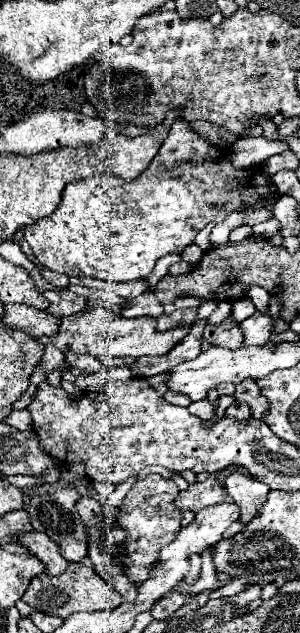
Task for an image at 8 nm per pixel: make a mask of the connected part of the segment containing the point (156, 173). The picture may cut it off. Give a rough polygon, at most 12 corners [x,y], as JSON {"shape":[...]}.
{"shape":[[186,120],[136,180],[74,180],[24,228],[66,276],[146,279],[280,198]]}

